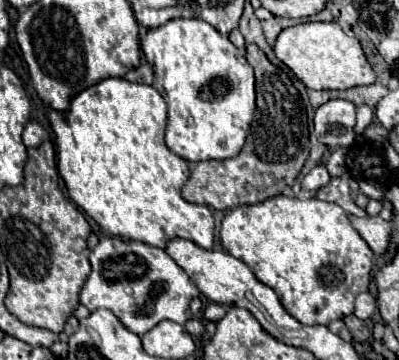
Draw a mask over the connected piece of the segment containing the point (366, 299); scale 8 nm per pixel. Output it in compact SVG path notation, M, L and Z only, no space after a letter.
M359 293L355 297L355 315L363 321L369 321L371 315L375 313L375 307L377 307L377 301L371 293Z

